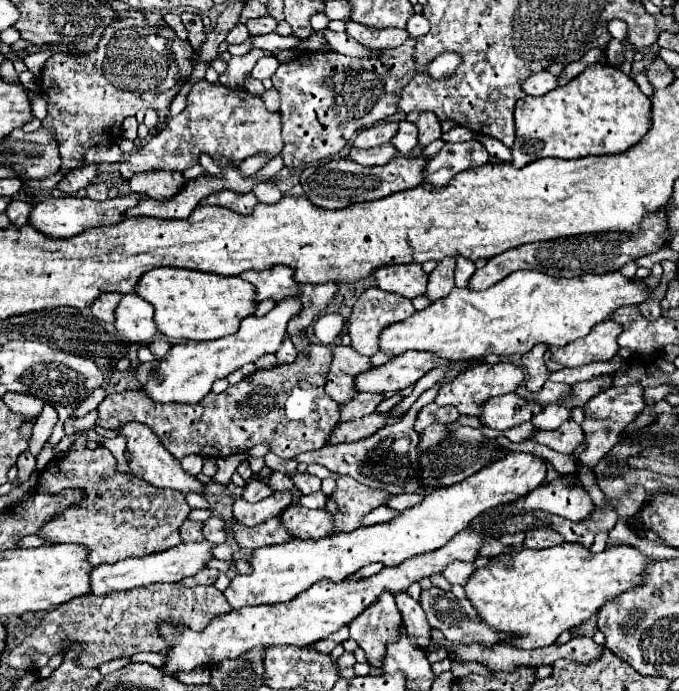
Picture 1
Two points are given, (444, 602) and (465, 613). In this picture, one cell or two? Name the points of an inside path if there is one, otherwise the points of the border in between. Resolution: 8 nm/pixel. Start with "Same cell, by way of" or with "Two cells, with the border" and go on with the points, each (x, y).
Same cell, by way of (454, 614)

